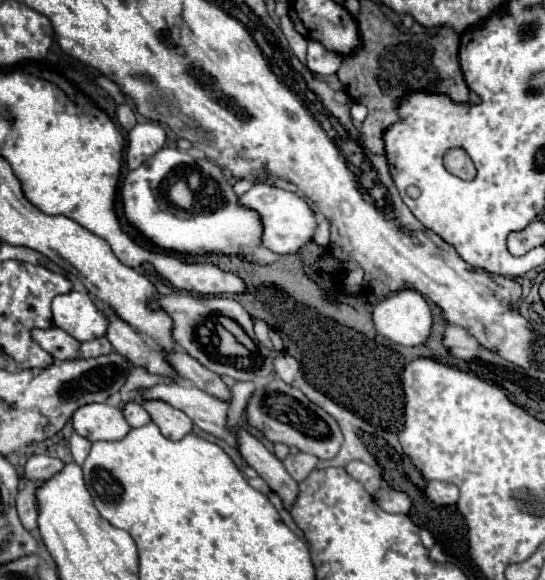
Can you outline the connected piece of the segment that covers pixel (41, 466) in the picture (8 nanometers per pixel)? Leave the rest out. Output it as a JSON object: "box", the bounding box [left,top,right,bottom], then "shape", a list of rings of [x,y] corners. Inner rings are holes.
{"box":[24,456,62,480],"shape":[[[30,456],[24,466],[26,480],[46,480],[62,470],[62,460],[52,456]]]}

